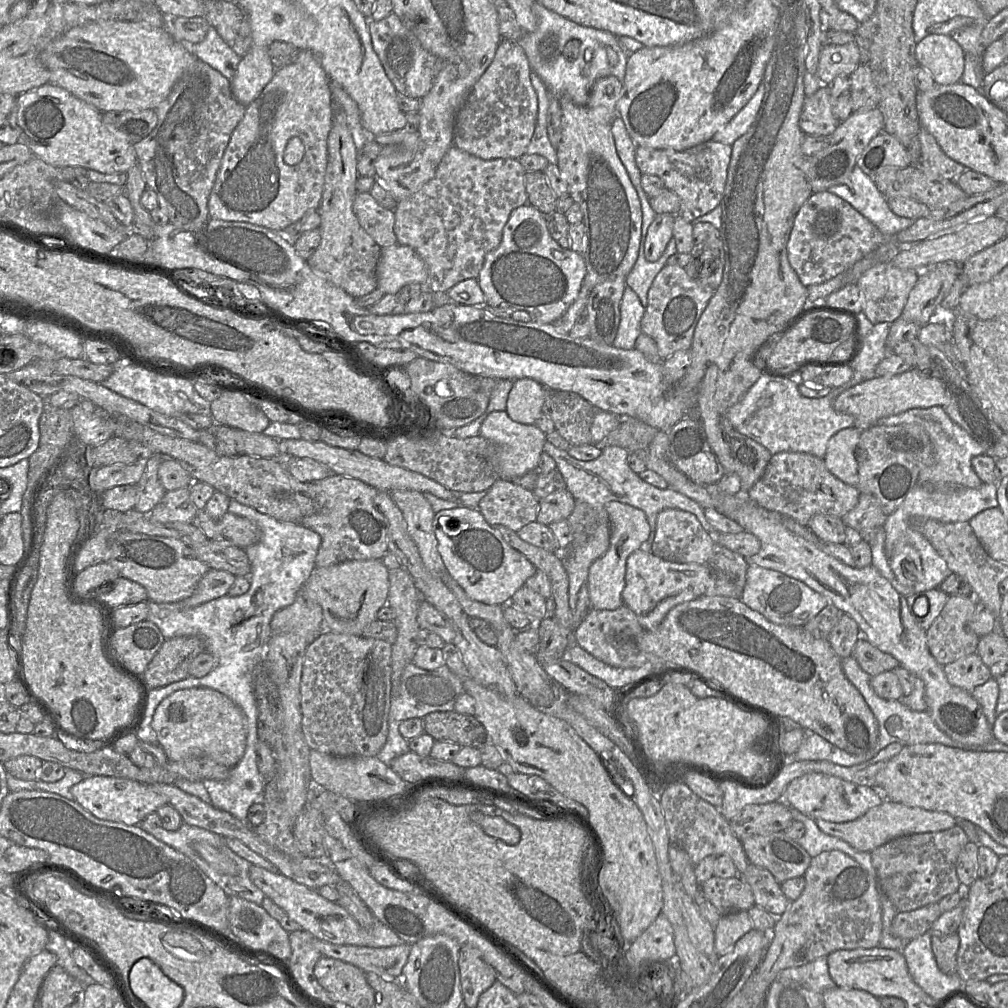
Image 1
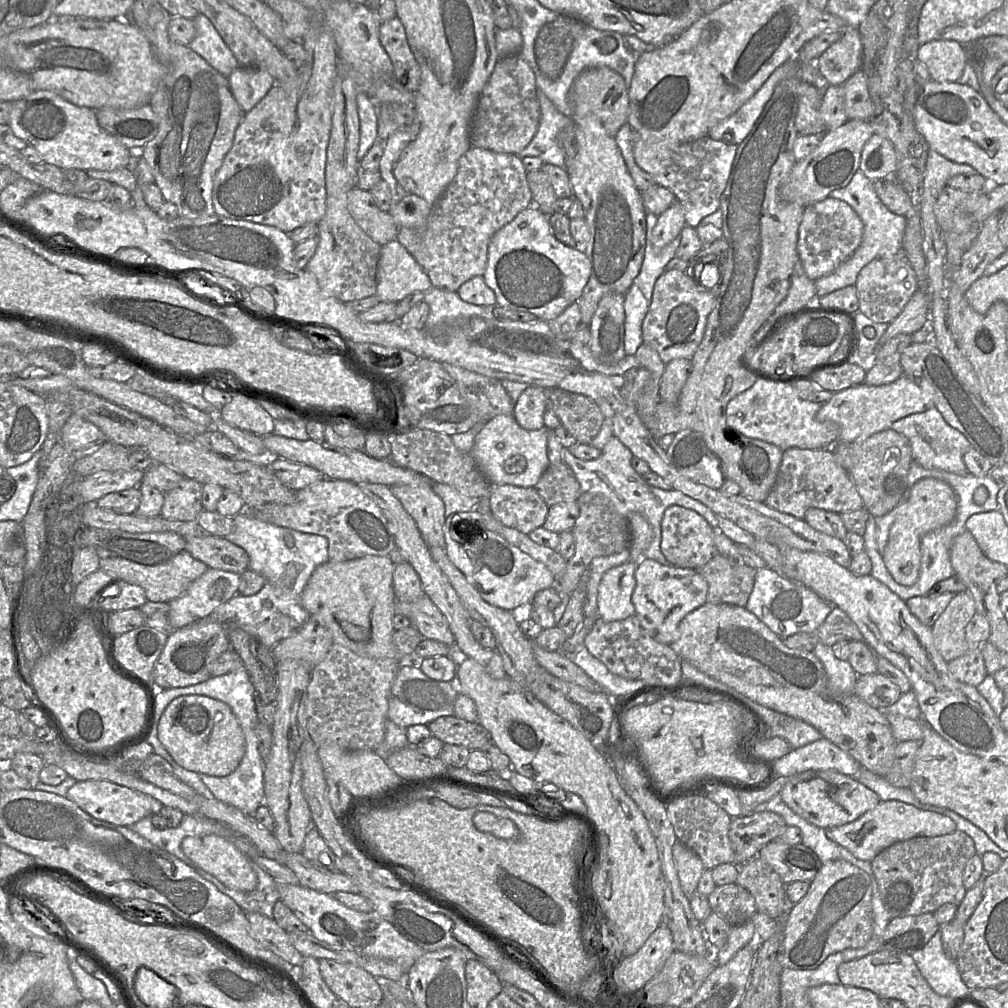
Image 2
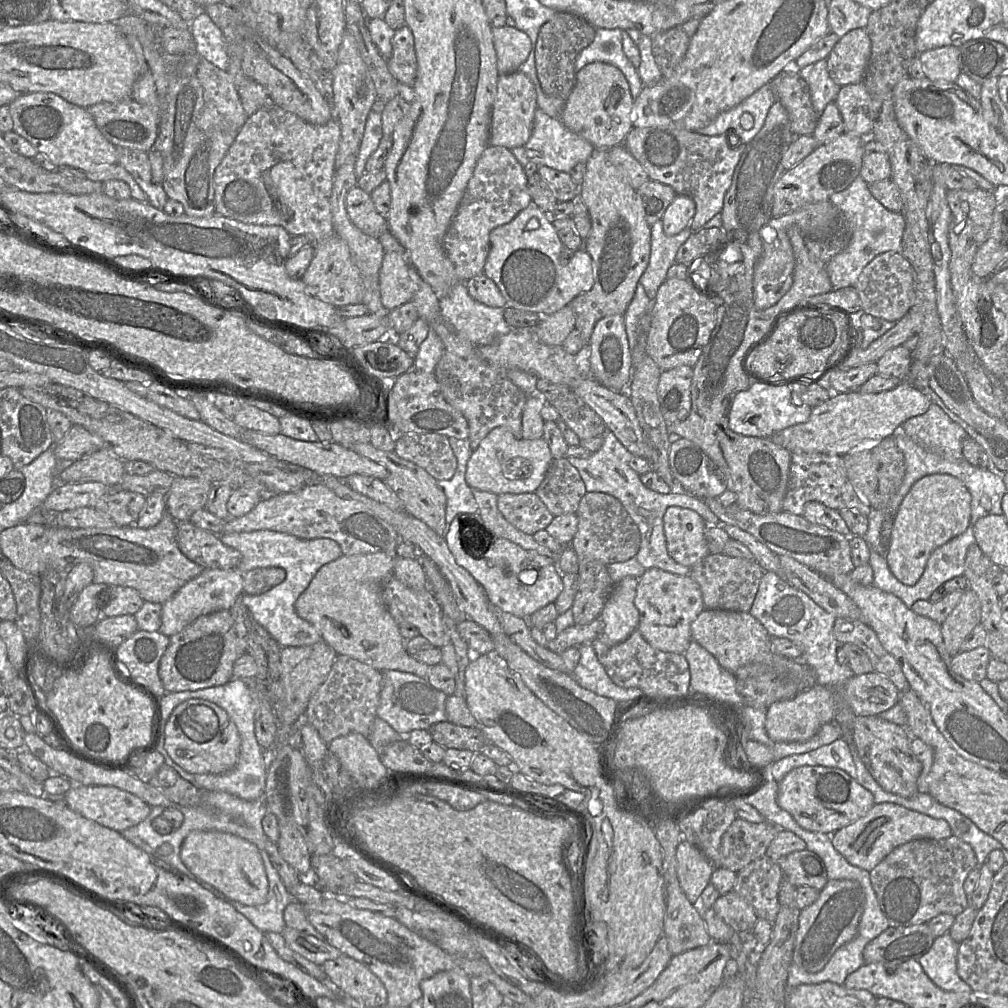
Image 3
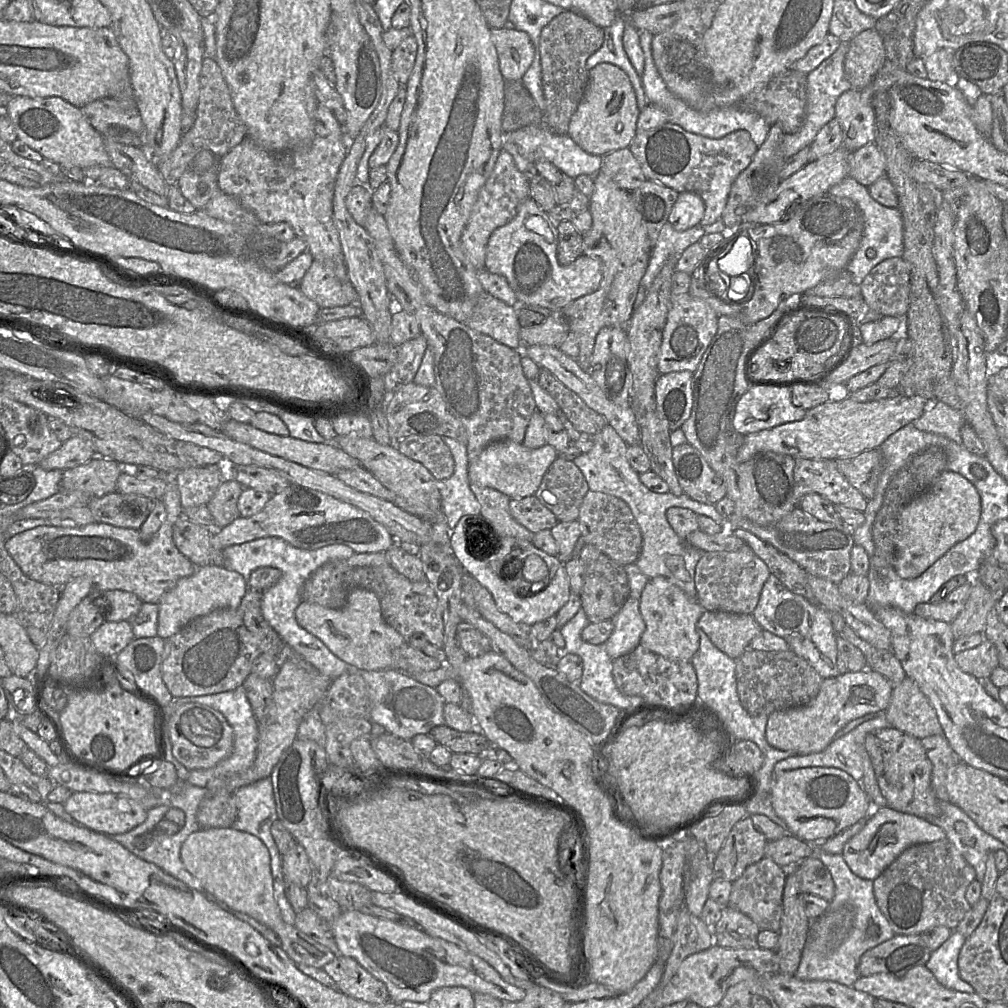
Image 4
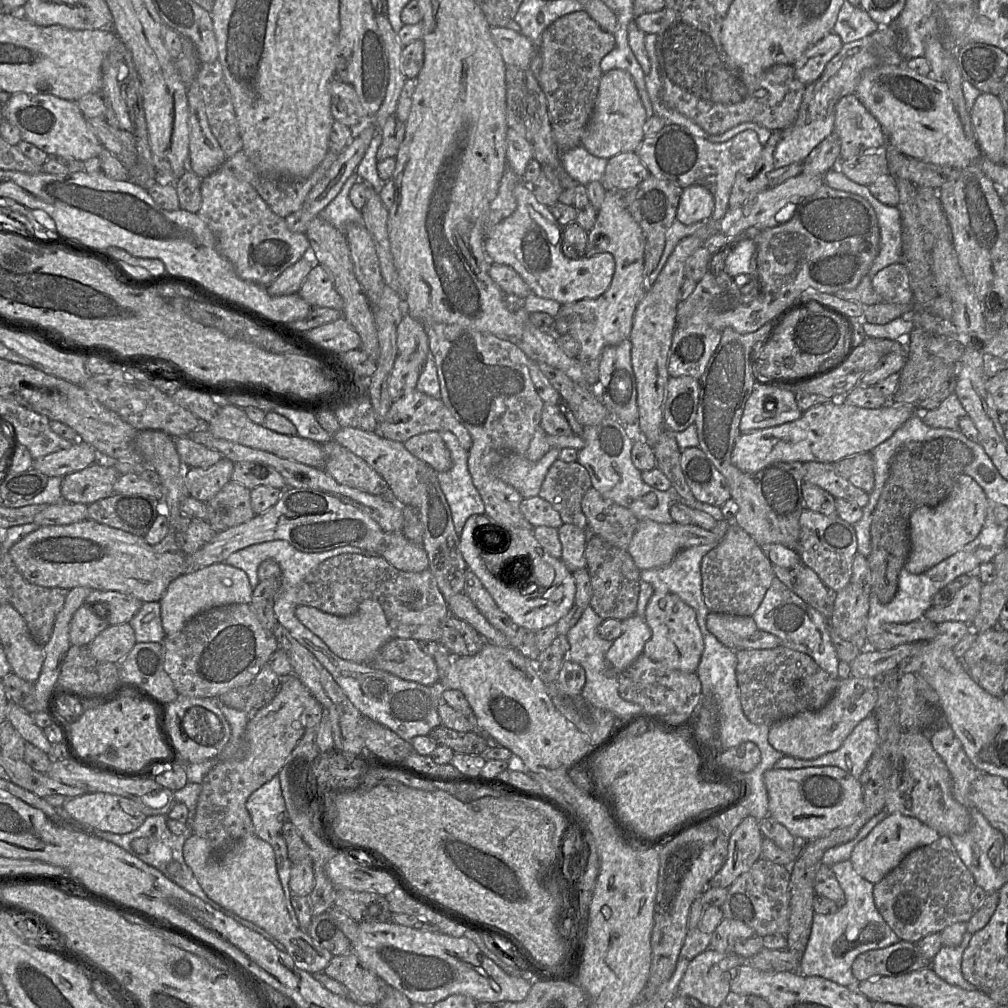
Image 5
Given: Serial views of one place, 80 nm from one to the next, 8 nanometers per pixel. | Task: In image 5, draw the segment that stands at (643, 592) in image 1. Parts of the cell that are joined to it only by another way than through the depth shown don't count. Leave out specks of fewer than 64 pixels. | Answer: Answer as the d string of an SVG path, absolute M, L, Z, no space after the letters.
M654 591L646 606L644 620L650 627L651 638L646 642L643 653L670 668L696 672L704 650L704 639L695 610L674 593Z

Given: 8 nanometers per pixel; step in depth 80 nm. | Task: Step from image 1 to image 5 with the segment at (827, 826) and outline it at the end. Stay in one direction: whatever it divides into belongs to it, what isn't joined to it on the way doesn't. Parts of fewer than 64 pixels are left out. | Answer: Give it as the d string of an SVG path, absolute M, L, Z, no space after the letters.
M889 813L865 838L855 845L849 861L860 876L876 884L897 867L912 850L930 845L940 837L936 830L917 818L900 813Z

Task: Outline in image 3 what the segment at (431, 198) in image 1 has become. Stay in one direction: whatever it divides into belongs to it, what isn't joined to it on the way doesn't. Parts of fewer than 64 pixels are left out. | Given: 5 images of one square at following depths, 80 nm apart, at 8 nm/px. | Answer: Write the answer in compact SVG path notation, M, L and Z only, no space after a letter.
M488 146L474 168L451 224L443 237L444 251L452 262L459 283L481 275L490 250L490 233L512 221L531 203L524 167L511 150Z

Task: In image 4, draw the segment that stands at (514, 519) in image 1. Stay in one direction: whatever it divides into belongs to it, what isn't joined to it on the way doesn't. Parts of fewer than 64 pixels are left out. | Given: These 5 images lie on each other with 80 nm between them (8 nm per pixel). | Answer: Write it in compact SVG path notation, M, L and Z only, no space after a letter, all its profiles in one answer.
M535 496L511 499L509 509L514 519L532 533L551 530L557 523L556 516Z

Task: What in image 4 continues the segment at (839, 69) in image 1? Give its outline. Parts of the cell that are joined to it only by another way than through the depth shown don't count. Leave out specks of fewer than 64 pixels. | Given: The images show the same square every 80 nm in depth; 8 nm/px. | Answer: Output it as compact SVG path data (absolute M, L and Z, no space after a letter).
M867 29L849 41L844 73L855 89L870 86L885 61L885 48L879 33Z

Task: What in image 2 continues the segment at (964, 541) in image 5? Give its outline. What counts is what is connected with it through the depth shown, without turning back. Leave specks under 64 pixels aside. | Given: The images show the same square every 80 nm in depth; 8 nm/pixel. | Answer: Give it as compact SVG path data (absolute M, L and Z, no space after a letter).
M933 477L917 481L910 489L907 499L900 504L900 512L889 534L883 555L884 563L894 580L904 586L912 586L921 570L921 540L923 536L950 524L957 511L957 496L946 482Z

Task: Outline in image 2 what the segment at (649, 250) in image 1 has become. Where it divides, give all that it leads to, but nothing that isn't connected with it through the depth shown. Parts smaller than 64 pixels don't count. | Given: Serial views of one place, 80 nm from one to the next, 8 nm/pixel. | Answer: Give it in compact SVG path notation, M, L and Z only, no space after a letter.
M675 201L657 218L651 242L654 248L661 249L677 237L687 224L684 209L678 201Z

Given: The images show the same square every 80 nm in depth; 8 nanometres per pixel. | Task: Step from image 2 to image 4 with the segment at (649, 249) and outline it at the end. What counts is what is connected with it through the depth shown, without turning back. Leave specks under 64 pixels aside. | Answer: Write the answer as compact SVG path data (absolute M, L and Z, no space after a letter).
M666 223L659 233L655 246L651 249L649 263L641 279L641 285L646 292L668 261L674 257L679 257L693 243L700 242L706 233L701 225L684 231L677 231L671 224Z

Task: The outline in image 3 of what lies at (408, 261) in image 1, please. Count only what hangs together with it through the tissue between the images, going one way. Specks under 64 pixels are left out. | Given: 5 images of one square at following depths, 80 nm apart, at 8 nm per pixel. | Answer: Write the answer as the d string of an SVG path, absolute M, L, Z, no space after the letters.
M404 252L384 253L379 273L381 301L391 311L411 301L417 291L417 284L410 278L412 266Z

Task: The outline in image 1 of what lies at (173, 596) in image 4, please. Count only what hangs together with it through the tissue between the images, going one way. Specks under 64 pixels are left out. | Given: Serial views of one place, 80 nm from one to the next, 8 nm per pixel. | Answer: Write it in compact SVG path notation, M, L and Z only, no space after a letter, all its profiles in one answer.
M210 569L198 582L193 594L182 600L184 607L196 607L226 596L236 577L223 570Z

